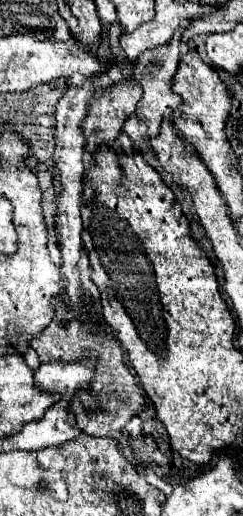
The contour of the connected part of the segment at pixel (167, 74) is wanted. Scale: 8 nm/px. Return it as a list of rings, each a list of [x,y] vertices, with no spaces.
[[[182,19],[180,27],[176,29],[174,37],[170,39],[170,43],[166,45],[158,45],[154,49],[146,49],[146,53],[142,53],[142,57],[138,57],[136,65],[134,65],[134,79],[142,85],[142,101],[138,103],[138,109],[134,111],[134,115],[126,121],[122,133],[128,137],[140,137],[144,141],[150,141],[152,137],[158,137],[160,133],[160,125],[164,119],[172,119],[174,109],[178,109],[178,105],[182,105],[182,97],[174,95],[170,89],[170,81],[174,81],[174,73],[178,71],[178,61],[180,61],[180,53],[178,53],[178,45],[182,43],[180,37],[184,33],[184,29],[188,25],[192,25],[192,19]]]

